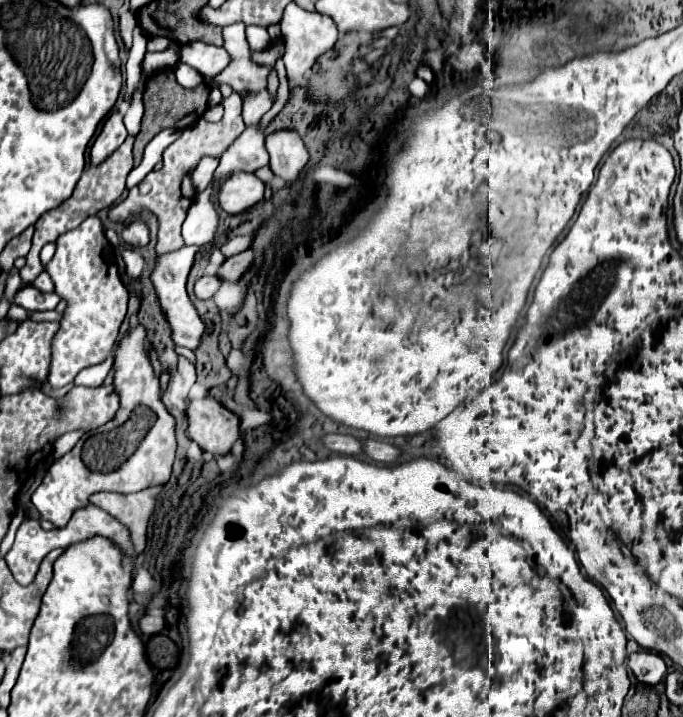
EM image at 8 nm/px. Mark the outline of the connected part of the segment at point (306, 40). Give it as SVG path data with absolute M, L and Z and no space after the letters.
M289 3L283 11L283 17L279 21L281 25L281 33L283 33L283 39L285 39L285 45L287 45L287 51L285 51L285 57L283 57L283 63L285 63L285 69L287 69L287 75L291 79L291 85L299 85L301 77L305 71L309 71L315 63L315 59L327 51L329 47L335 45L337 41L337 27L333 27L333 21L317 11L309 13L305 9L301 9L299 5L295 3Z

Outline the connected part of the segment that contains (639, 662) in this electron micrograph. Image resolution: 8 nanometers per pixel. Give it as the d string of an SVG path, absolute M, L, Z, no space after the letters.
M637 651L629 655L629 667L637 681L647 683L647 685L657 685L663 681L667 673L667 665L661 655L651 653L651 651Z

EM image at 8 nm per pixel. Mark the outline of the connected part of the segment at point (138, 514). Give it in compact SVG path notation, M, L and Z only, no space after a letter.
M151 487L131 495L99 491L89 497L89 503L107 511L111 517L115 517L119 523L123 523L129 529L131 543L137 555L145 549L145 531L159 493L161 487Z

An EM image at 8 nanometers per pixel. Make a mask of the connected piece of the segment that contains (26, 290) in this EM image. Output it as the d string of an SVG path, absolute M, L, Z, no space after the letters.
M23 287L15 295L15 303L23 305L27 311L47 311L55 309L61 299L55 293L43 293L35 287Z

